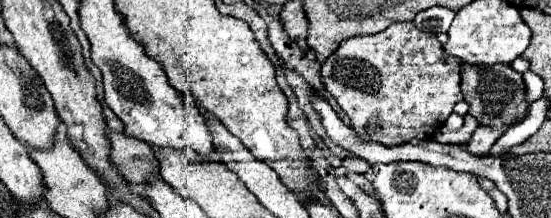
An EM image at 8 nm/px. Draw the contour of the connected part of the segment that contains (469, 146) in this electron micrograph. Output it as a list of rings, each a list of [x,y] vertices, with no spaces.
[[[478,127],[472,137],[464,143],[466,151],[476,155],[476,157],[482,157],[482,155],[488,155],[492,143],[502,135],[504,131],[492,131],[492,127]]]

